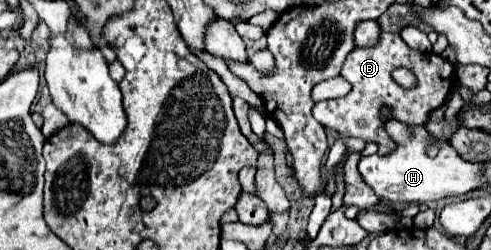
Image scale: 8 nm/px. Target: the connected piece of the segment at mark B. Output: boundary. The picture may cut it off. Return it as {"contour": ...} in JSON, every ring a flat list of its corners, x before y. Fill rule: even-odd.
{"contour":[[381,32,379,40,371,48,355,48,341,70,341,76,353,84,353,90,335,100,323,100,317,102,313,108,315,120,319,120,323,126,335,130,337,134,349,138,361,138,365,142,375,142,379,146,379,154,387,154,395,148,395,140,387,136,385,130,385,118,381,116,381,108,391,108,395,120,407,124,407,126,419,126,429,120,429,112,441,108,447,102,447,96,455,82,455,70,453,64,449,64,445,58,433,54,433,52,417,52,409,48,399,34],[397,66,407,66,415,72,419,84,411,90,403,90,391,80,391,72]]}

